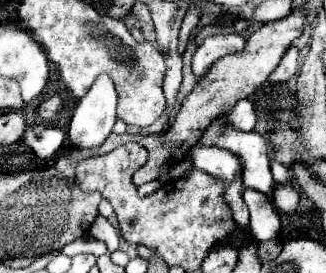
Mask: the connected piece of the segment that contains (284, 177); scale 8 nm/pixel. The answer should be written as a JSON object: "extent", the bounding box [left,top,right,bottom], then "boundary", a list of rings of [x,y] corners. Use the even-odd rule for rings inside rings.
{"extent":[271,161,291,185],"boundary":[[[271,161],[271,169],[273,169],[273,177],[277,181],[277,185],[283,185],[283,183],[291,183],[291,171],[287,167],[283,167],[281,163],[277,161]]]}

